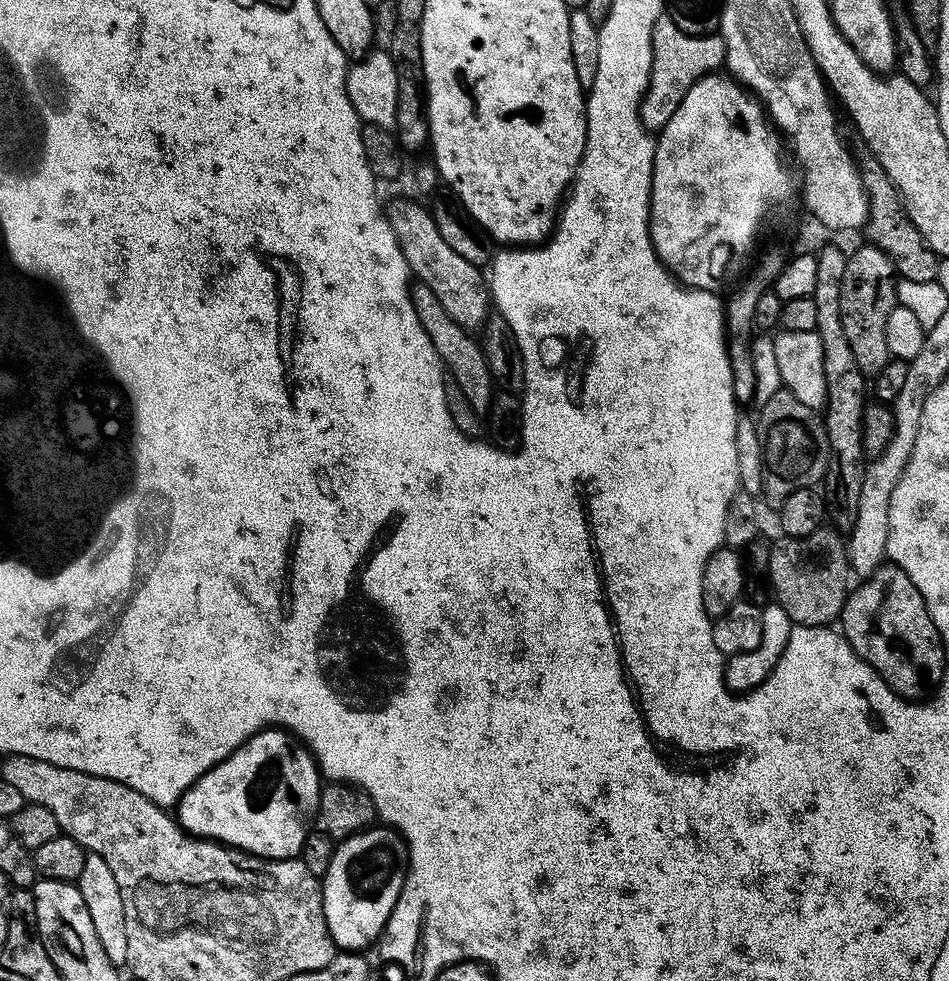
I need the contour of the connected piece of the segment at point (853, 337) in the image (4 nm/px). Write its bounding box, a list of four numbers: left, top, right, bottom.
[842,242,898,378]

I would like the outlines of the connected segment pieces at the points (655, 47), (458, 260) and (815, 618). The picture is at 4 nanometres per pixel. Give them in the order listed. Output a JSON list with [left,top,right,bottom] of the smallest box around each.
[[640,14,724,130],[387,200,490,330],[768,526,850,628]]

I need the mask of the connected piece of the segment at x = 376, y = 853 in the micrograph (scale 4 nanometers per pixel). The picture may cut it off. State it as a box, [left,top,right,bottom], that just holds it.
[322,826,408,954]

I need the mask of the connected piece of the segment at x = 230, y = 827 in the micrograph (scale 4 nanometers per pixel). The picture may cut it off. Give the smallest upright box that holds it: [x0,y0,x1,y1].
[174,726,322,860]

